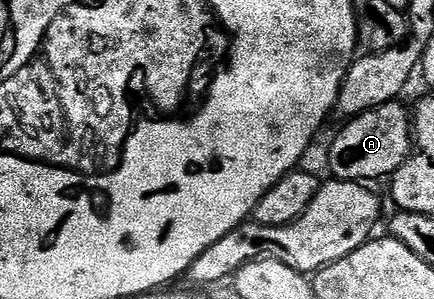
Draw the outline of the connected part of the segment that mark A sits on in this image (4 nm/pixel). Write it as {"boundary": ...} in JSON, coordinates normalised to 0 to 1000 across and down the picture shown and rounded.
{"boundary":[[[919,338],[866,358],[843,381],[804,398],[772,462],[756,522],[756,548],[772,599],[820,612],[857,609],[901,592],[945,525],[954,495],[954,435],[940,365]]]}

